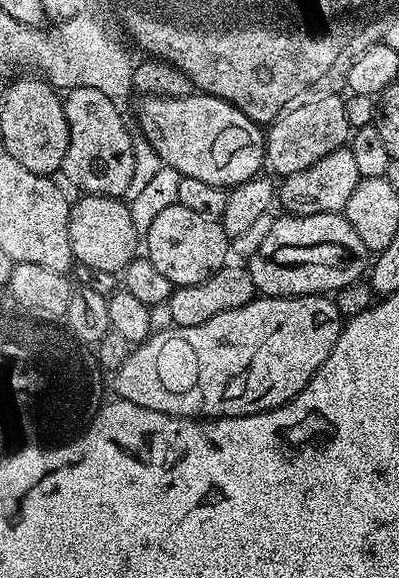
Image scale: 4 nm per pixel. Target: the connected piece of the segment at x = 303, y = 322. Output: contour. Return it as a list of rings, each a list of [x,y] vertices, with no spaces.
[[[270,295],[251,299],[242,309],[226,309],[226,313],[218,313],[218,317],[210,317],[210,321],[202,321],[202,325],[190,325],[189,327],[173,326],[169,330],[161,330],[159,334],[153,333],[142,343],[135,344],[131,348],[126,361],[122,362],[110,379],[110,387],[116,390],[115,398],[125,403],[137,403],[142,409],[154,409],[158,413],[166,413],[182,419],[229,419],[230,417],[242,417],[243,415],[257,415],[263,411],[269,411],[280,407],[304,388],[318,373],[318,369],[330,357],[330,349],[340,336],[342,316],[338,313],[335,302],[328,295]]]

